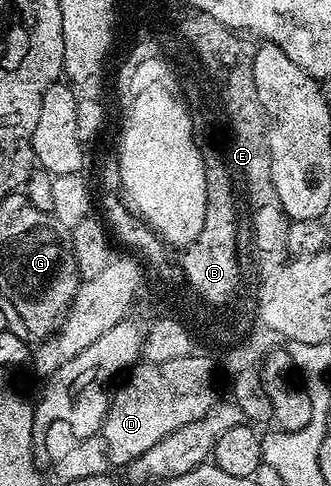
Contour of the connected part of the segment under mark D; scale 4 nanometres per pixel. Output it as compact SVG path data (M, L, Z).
M190 356L159 364L139 363L121 381L123 384L117 385L118 392L116 388L111 395L110 409L102 423L100 437L106 445L109 463L114 466L131 464L140 454L152 450L156 442L168 438L168 434L208 415L216 406L214 366L213 359Z

